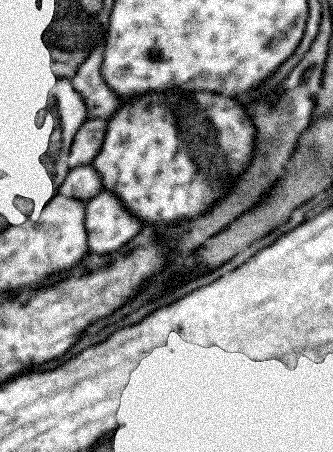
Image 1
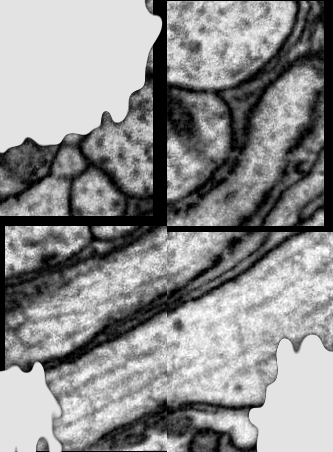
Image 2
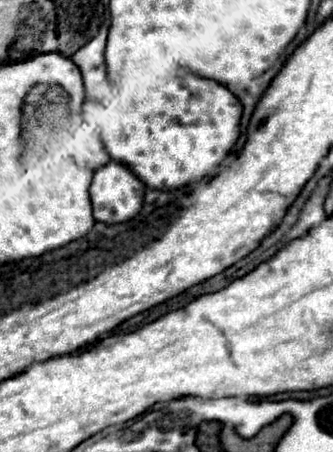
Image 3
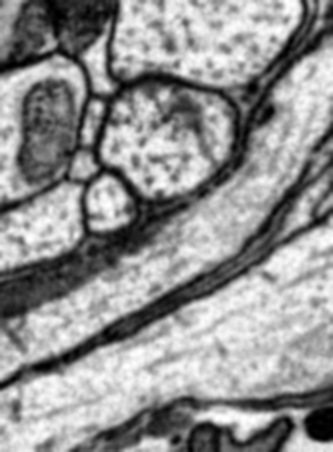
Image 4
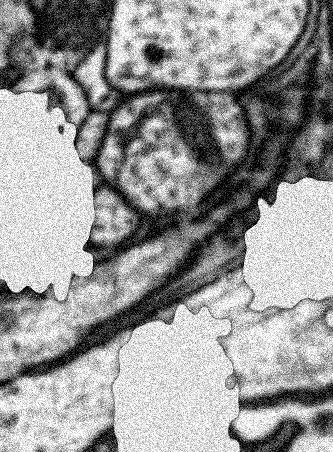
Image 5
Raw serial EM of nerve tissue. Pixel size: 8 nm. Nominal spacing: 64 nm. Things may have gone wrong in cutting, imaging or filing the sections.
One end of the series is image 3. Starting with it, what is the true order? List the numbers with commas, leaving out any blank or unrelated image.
3, 4, 2, 5, 1

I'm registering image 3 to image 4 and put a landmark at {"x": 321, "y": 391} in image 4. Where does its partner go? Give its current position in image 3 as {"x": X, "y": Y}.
{"x": 328, "y": 385}

